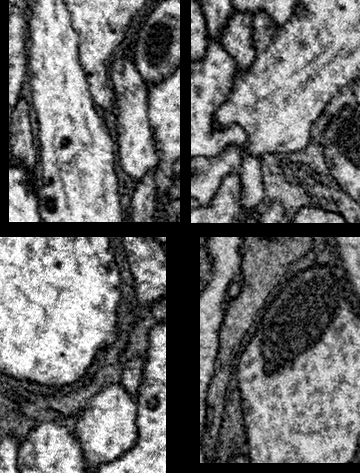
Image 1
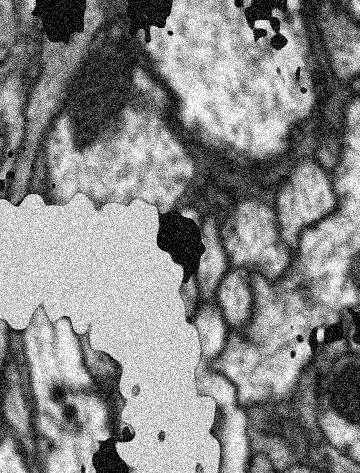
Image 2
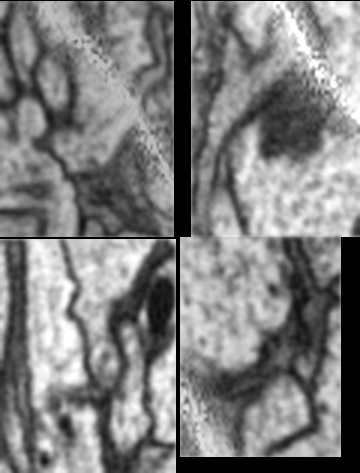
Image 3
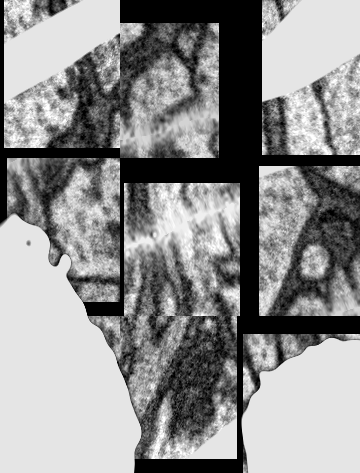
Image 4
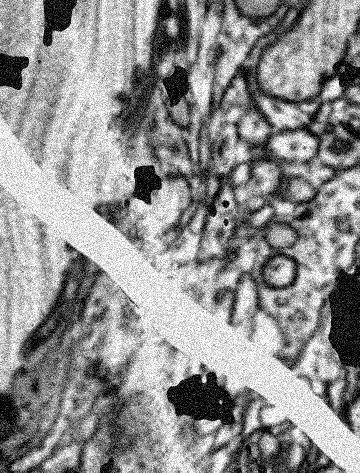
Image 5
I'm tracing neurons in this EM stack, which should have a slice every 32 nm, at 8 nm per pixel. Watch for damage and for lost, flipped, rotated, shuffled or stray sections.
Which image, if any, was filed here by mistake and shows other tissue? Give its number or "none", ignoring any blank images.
5

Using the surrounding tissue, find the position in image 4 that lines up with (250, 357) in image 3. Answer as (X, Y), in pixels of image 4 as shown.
(135, 29)

